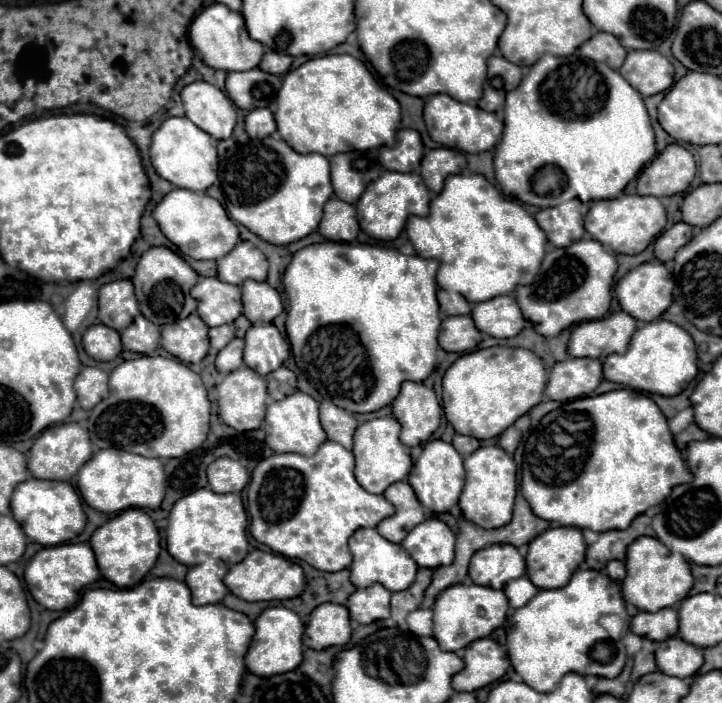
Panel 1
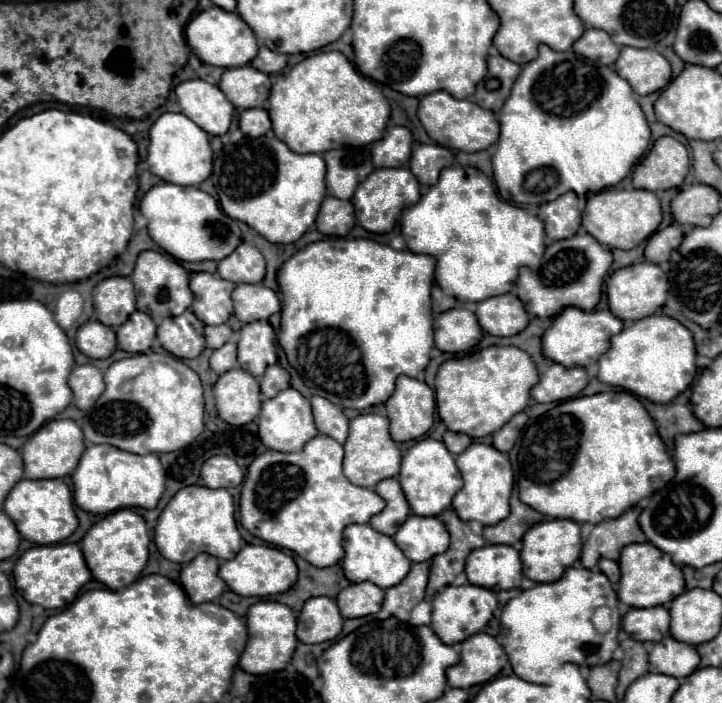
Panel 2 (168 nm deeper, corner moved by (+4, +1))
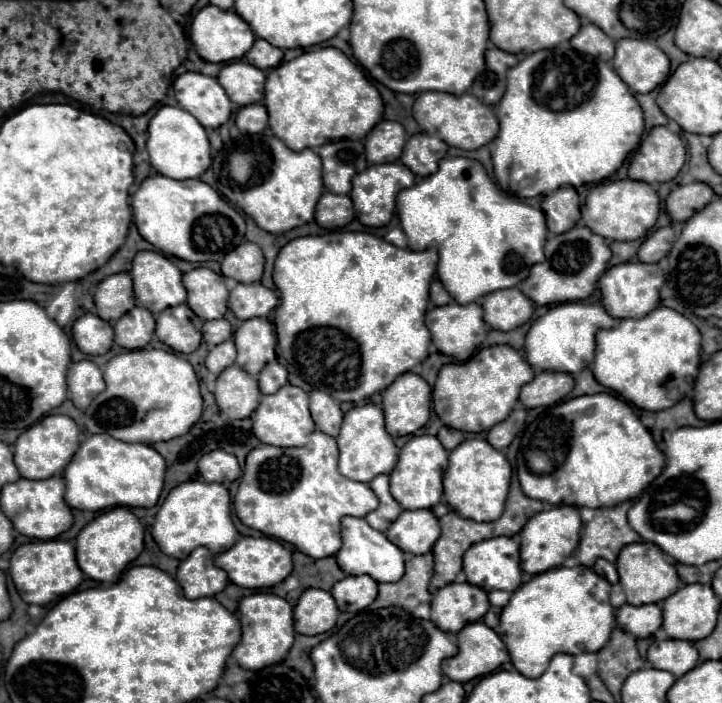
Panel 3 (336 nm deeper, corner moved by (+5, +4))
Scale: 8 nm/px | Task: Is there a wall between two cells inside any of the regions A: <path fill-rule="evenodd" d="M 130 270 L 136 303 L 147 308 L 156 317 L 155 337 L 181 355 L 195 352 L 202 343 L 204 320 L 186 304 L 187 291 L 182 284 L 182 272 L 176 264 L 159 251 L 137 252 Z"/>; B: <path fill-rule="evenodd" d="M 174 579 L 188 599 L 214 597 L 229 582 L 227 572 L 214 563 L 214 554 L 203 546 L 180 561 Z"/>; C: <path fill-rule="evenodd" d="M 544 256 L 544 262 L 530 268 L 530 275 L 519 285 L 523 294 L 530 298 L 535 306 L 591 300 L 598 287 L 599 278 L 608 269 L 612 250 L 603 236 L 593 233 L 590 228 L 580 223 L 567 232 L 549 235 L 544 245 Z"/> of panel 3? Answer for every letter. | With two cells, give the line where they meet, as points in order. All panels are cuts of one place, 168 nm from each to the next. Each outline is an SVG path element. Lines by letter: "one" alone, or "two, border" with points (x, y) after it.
A: two, border (185, 303), (167, 307), (155, 316)
B: one
C: one

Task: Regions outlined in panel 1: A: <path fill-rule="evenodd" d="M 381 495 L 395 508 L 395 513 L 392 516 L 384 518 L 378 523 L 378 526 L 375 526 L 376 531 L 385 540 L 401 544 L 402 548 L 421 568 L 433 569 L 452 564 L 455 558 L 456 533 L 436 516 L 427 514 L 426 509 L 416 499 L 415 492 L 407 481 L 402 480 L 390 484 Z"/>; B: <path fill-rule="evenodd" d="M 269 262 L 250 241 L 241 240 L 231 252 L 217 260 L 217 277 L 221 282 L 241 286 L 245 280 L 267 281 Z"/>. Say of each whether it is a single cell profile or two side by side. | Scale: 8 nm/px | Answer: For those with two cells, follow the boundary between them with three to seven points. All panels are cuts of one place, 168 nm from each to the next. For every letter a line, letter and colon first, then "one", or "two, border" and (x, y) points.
A: two, border (428, 516), (418, 523), (403, 538), (401, 543)
B: one

